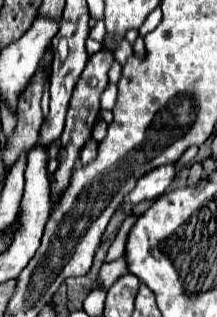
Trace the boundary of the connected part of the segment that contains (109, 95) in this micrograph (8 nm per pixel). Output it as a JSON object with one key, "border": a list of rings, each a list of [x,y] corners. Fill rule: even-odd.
{"border":[[[108,84],[106,90],[102,92],[100,106],[102,106],[102,110],[112,110],[114,102],[116,102],[116,84]]]}

